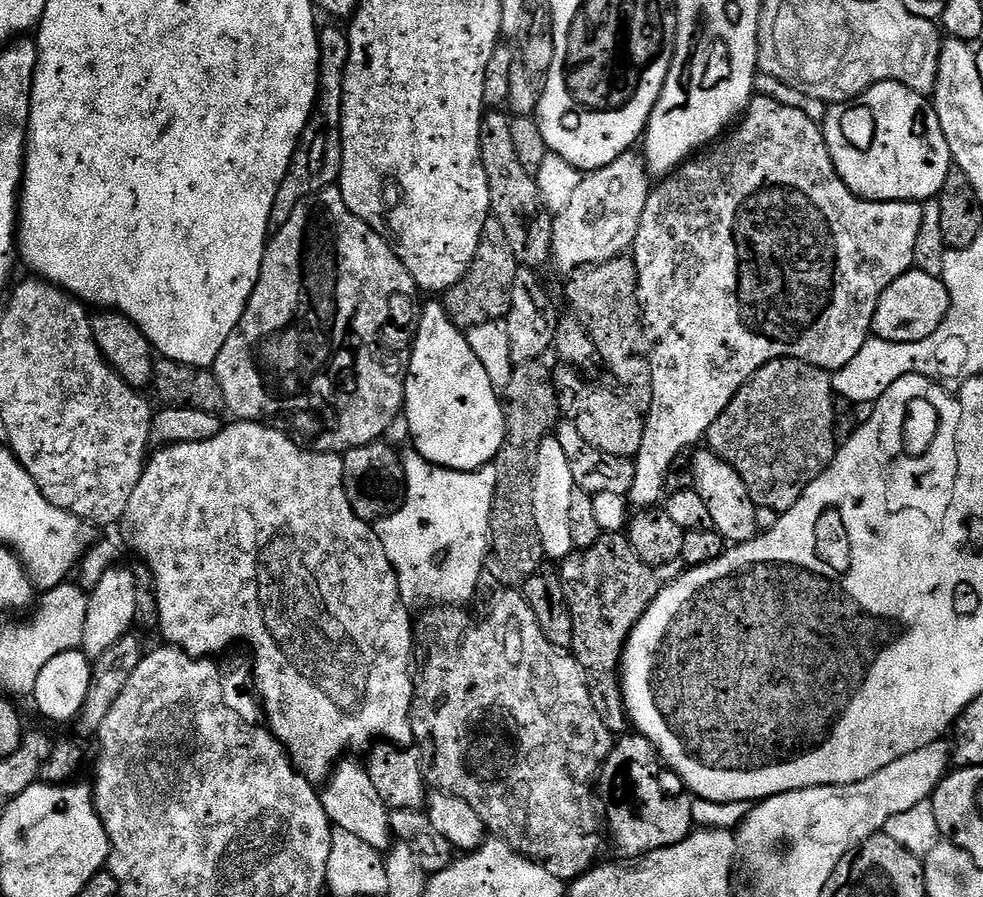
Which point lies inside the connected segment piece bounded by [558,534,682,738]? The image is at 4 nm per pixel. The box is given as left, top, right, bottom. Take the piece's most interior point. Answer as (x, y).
(608, 588)

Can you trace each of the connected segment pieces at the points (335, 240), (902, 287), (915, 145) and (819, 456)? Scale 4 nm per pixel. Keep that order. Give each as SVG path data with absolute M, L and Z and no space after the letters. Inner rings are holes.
M333 186L324 188L320 192L313 192L305 200L300 200L298 206L294 206L294 214L290 214L290 218L286 218L286 226L275 229L274 235L269 239L268 247L265 248L262 258L260 277L254 286L254 294L250 294L246 310L242 314L238 326L234 326L234 334L230 334L230 338L226 338L226 346L222 346L222 350L218 354L214 365L214 375L218 386L222 386L225 409L229 413L232 411L236 415L233 417L237 421L254 420L261 424L271 425L273 423L272 411L276 408L276 416L281 420L279 423L284 425L292 420L293 426L309 440L305 441L317 452L333 452L335 448L340 448L346 453L350 451L348 444L354 444L357 448L361 448L367 444L377 443L387 433L389 426L401 415L404 406L404 377L408 375L414 329L418 323L416 295L418 295L418 289L414 278L410 278L410 270L406 270L406 266L402 266L402 262L396 257L388 241L383 240L369 224L363 224L348 209L339 187ZM314 352L318 359L324 360L316 370L311 364ZM314 382L316 383L316 396L324 396L324 400L316 400L316 404L324 404L323 408L328 408L328 404L340 404L340 420L332 420L332 424L322 424L320 433L316 433L316 427L318 428L317 410L314 408L312 399L312 383ZM336 384L340 384L340 400L336 400Z
M919 270L902 274L880 296L876 313L872 319L872 331L875 339L909 344L922 342L922 338L930 338L948 313L948 294L941 277L931 276Z
M881 82L849 103L831 105L822 131L842 182L862 200L923 202L939 197L942 182L954 167L929 97L898 82Z
M772 360L755 372L734 394L730 406L718 414L718 422L710 426L706 437L707 447L746 482L757 508L785 512L836 456L832 400L832 378L823 368L801 360Z

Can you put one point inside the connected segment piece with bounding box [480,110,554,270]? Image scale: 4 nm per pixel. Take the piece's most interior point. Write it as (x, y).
(515, 197)

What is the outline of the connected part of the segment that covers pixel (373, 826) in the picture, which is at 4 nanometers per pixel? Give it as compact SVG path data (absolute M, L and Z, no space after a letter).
M344 758L337 763L332 775L323 785L320 792L322 806L336 828L348 830L350 834L362 838L366 846L377 850L387 849L387 844L394 840L389 820L390 809L382 802L382 798L378 798L378 790L374 790L374 782L370 782L367 767L348 759L352 758Z

